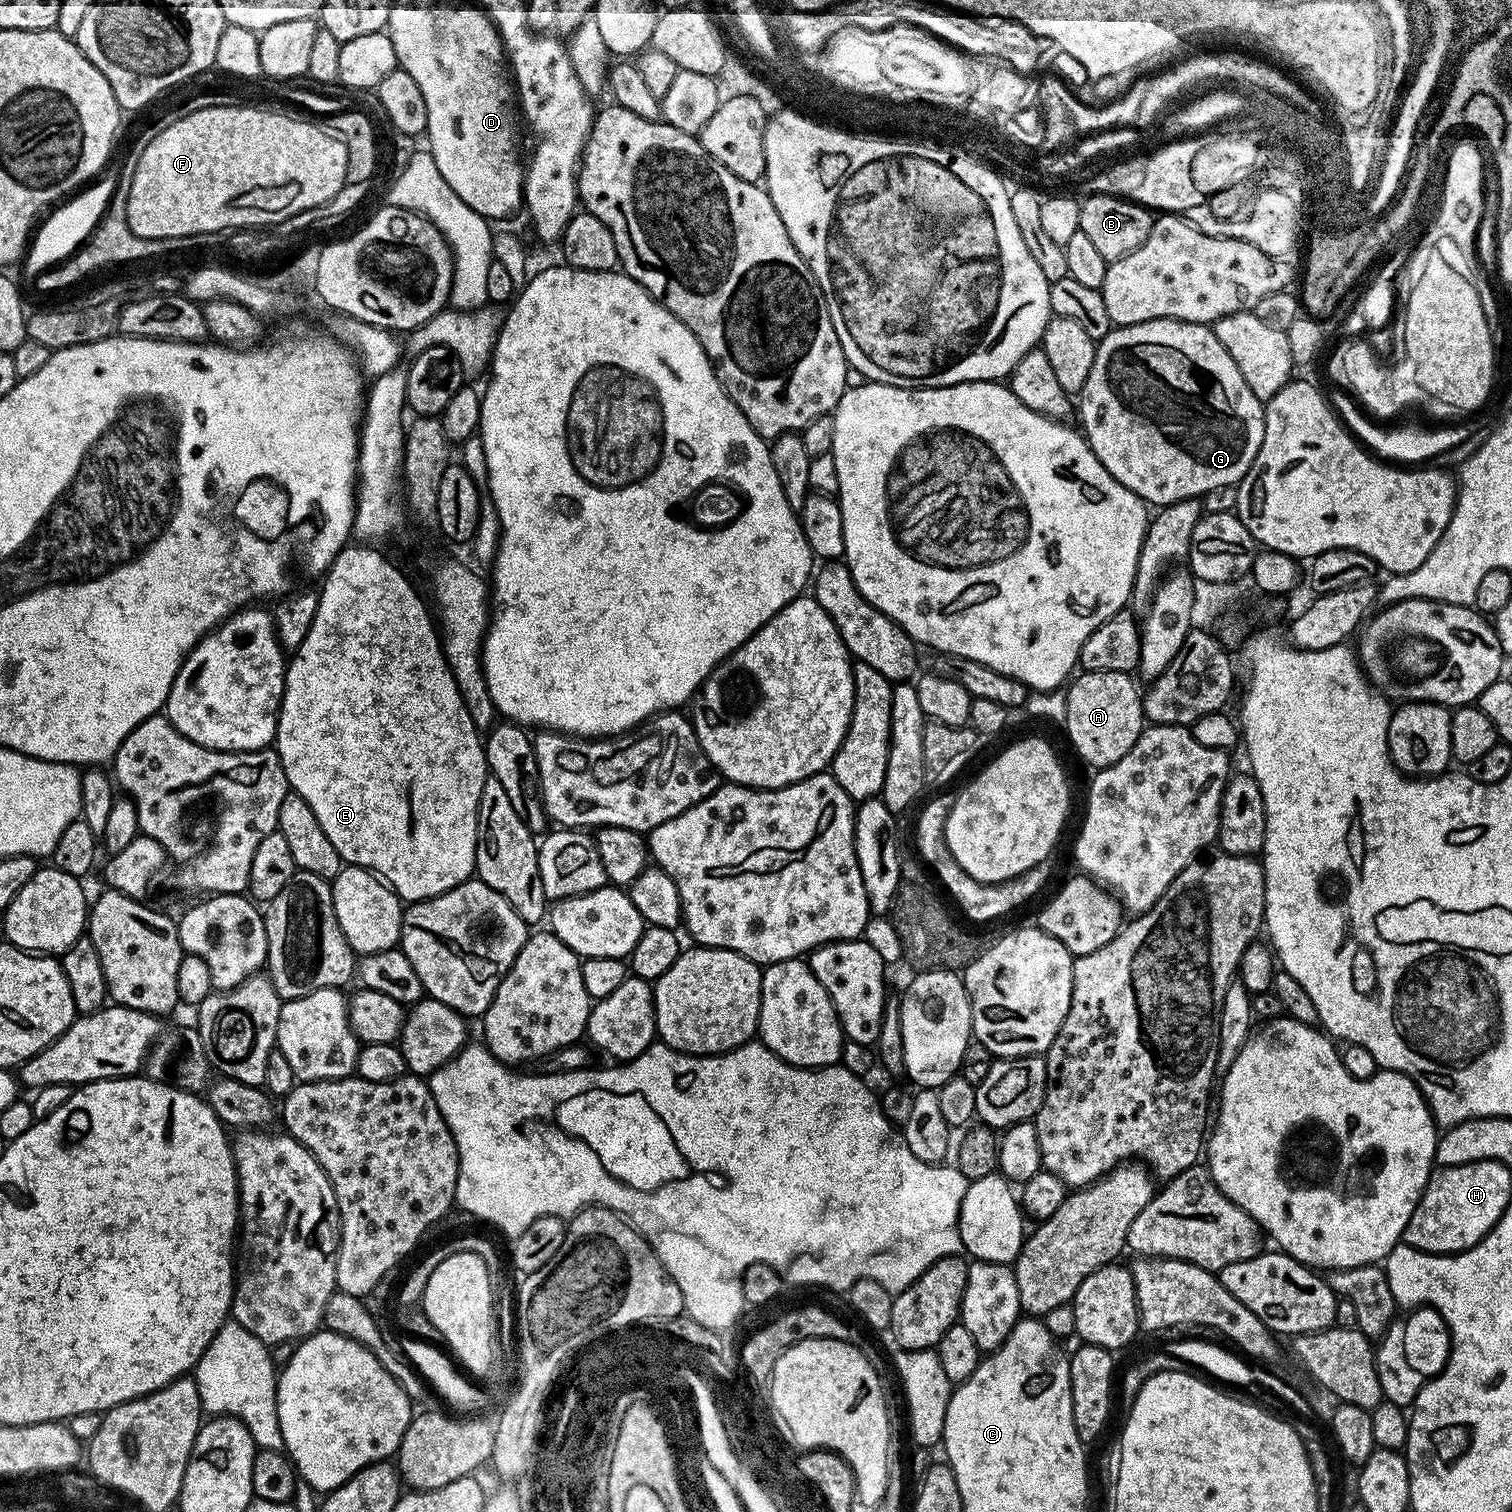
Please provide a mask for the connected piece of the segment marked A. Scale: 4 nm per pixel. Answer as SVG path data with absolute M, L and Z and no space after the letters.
M1084 672L1078 676L1066 688L1066 716L1062 728L1068 731L1069 742L1076 747L1077 754L1086 763L1096 764L1097 769L1108 768L1136 745L1140 733L1146 727L1142 692L1141 689L1136 689L1133 677L1127 672Z

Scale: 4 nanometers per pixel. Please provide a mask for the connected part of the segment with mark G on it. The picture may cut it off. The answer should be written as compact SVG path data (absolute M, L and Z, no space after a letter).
M1147 320L1141 324L1113 327L1112 331L1107 332L1097 343L1090 378L1086 378L1086 386L1078 394L1078 412L1079 408L1081 424L1079 427L1082 429L1084 439L1094 450L1098 462L1102 462L1102 466L1110 470L1115 480L1122 482L1122 486L1126 486L1134 494L1138 494L1149 506L1163 506L1179 500L1204 498L1207 492L1216 492L1219 488L1231 489L1239 485L1250 470L1264 437L1264 404L1256 397L1254 390L1246 386L1246 378L1242 378L1242 370L1234 366L1234 358L1226 354L1226 346L1218 342L1215 331L1209 325L1191 324L1185 320Z

